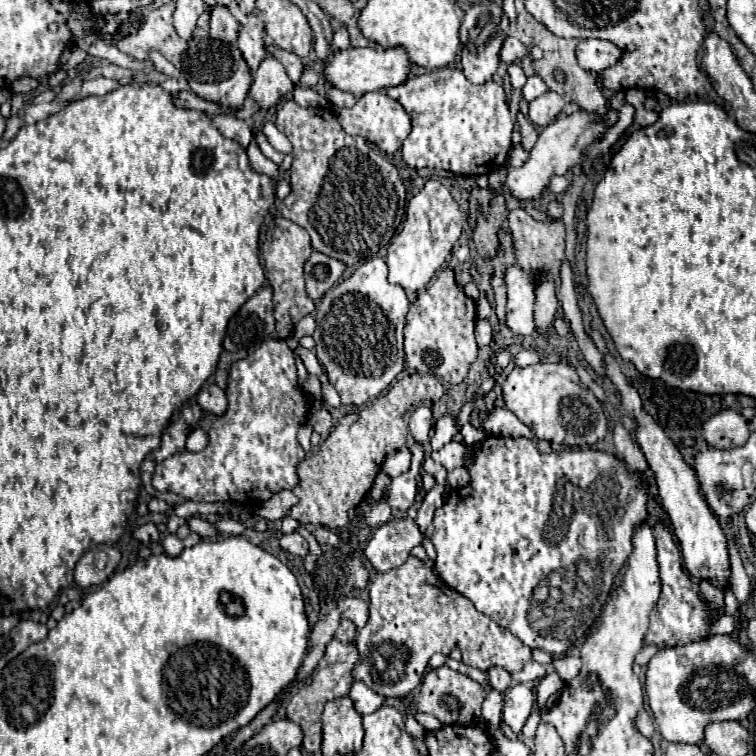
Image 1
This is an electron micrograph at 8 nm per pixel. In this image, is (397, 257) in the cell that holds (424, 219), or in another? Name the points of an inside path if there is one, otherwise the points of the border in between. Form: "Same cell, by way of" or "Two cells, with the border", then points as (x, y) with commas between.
Same cell, by way of (412, 240)

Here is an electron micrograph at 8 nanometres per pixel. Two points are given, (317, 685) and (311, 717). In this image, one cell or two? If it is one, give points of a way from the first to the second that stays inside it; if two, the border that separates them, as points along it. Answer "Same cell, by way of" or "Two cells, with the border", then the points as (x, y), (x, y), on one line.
Same cell, by way of (313, 701)

